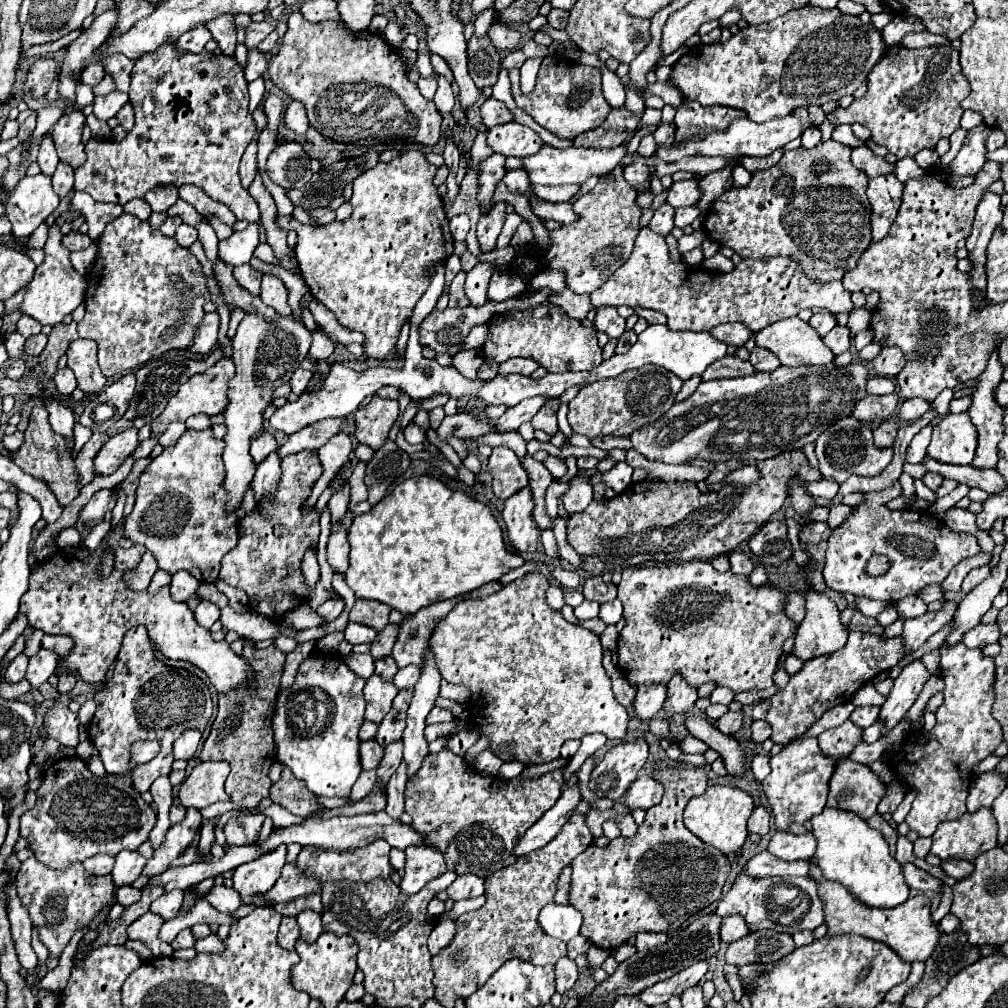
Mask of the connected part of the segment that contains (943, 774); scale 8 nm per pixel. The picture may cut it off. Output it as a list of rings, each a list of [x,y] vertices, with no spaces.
[[[964,644],[956,646],[940,646],[940,674],[944,678],[944,702],[936,710],[936,726],[932,730],[920,730],[920,738],[912,734],[912,742],[904,740],[896,754],[892,758],[886,758],[886,764],[900,776],[900,778],[912,778],[912,790],[916,792],[916,798],[912,802],[912,810],[906,816],[906,824],[910,830],[918,832],[918,836],[932,836],[936,826],[944,820],[956,820],[966,814],[966,796],[968,796],[968,784],[974,778],[974,768],[988,758],[998,744],[1004,740],[1004,734],[1000,730],[1000,722],[992,718],[992,704],[994,704],[994,660],[984,656],[980,648],[969,649]]]

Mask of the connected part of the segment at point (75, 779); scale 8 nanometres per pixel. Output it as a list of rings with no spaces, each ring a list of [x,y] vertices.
[[[72,756],[72,758],[60,758],[56,760],[42,778],[42,786],[38,788],[38,800],[36,806],[22,814],[20,818],[20,834],[28,838],[32,844],[32,850],[36,852],[36,858],[58,870],[66,870],[66,866],[74,862],[84,862],[84,858],[92,858],[96,854],[108,854],[116,856],[120,850],[138,850],[140,844],[148,840],[150,830],[156,824],[156,812],[150,804],[146,804],[138,792],[134,792],[130,776],[116,776],[106,774],[104,778],[94,776],[86,762]]]

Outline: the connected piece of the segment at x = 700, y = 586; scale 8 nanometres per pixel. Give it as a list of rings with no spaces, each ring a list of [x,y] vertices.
[[[708,560],[624,568],[618,598],[624,604],[626,620],[618,636],[618,668],[636,688],[642,684],[668,684],[676,674],[692,688],[706,682],[728,686],[734,692],[770,688],[782,656],[782,644],[794,636],[794,622],[784,614],[784,590],[774,584],[754,588],[744,576],[720,574]]]

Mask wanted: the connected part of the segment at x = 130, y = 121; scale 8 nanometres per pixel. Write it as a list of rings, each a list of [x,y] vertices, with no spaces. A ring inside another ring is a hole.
[[[130,102],[124,104],[124,106],[120,108],[120,112],[116,114],[116,118],[118,118],[118,122],[120,122],[122,128],[132,130],[132,126],[134,126],[134,108],[132,108],[132,104],[130,104]]]

